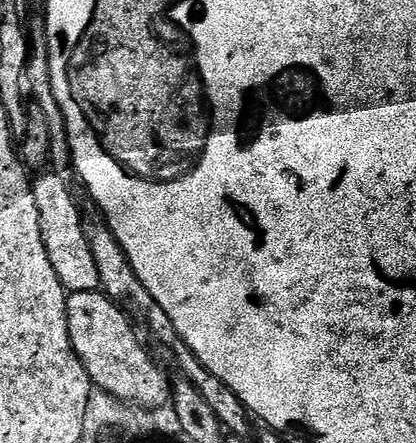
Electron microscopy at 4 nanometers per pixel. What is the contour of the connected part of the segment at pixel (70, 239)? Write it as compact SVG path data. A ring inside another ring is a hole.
M44 170L40 177L32 180L34 202L38 206L38 226L42 230L42 246L46 246L46 258L58 274L65 293L95 292L100 288L98 265L94 263L94 254L90 254L90 242L82 234L82 216L77 197L72 197L70 184L56 172Z

